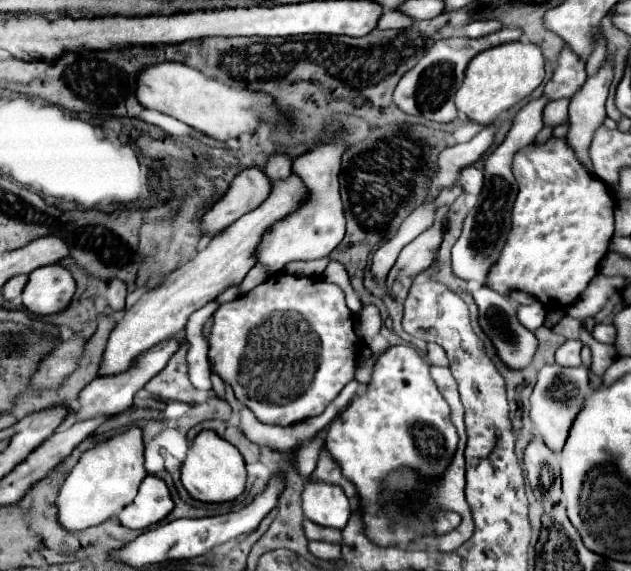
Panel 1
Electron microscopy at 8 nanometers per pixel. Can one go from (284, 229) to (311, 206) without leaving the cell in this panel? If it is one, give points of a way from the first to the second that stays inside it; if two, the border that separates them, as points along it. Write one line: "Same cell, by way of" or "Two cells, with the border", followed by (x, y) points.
Same cell, by way of (297, 220)

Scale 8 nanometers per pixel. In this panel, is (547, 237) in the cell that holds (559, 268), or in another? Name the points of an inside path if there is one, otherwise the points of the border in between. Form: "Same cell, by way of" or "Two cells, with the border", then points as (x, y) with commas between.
Same cell, by way of (558, 252)

